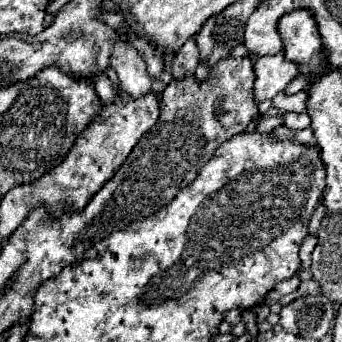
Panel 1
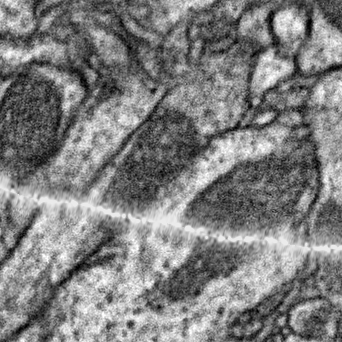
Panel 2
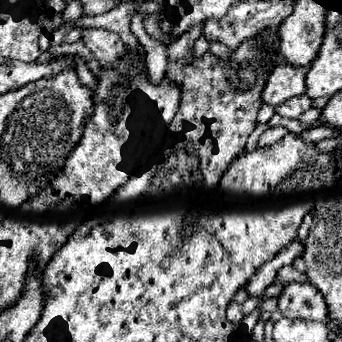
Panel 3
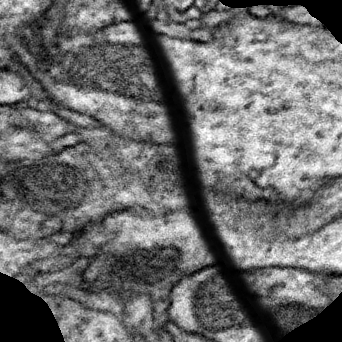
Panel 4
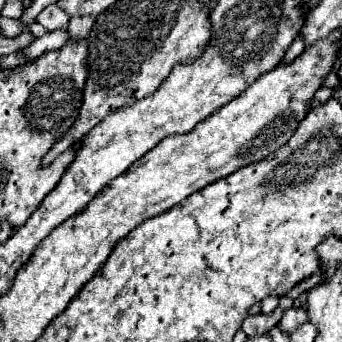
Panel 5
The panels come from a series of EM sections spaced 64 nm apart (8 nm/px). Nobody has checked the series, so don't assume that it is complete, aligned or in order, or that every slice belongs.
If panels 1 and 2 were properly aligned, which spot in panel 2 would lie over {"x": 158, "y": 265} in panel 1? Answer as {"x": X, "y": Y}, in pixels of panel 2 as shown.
{"x": 166, "y": 267}

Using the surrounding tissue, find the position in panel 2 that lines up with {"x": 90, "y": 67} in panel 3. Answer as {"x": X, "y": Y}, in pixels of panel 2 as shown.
{"x": 82, "y": 52}

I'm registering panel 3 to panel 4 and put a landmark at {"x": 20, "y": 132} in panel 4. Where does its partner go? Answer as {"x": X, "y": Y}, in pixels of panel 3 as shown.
{"x": 303, "y": 86}

